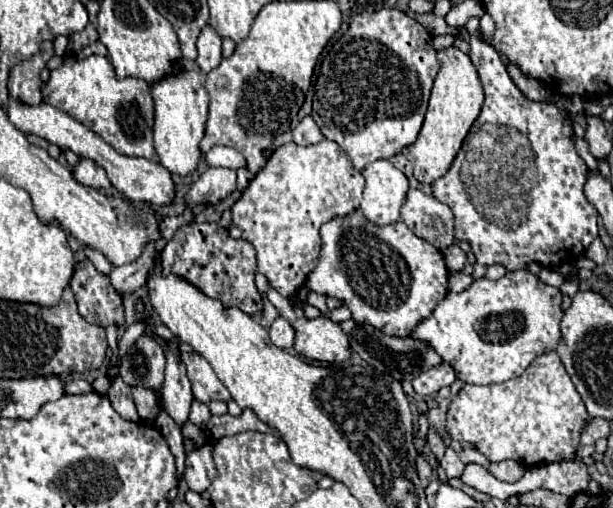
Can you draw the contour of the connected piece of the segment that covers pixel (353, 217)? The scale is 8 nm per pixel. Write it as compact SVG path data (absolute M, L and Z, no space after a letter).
M355 209L345 217L333 217L325 225L321 225L321 239L323 247L319 263L309 273L305 287L309 291L339 299L351 311L351 317L357 323L369 323L387 335L409 337L413 327L421 319L429 317L437 303L443 301L447 295L449 271L445 267L443 255L431 243L413 235L403 221L379 227L367 221L359 209Z

